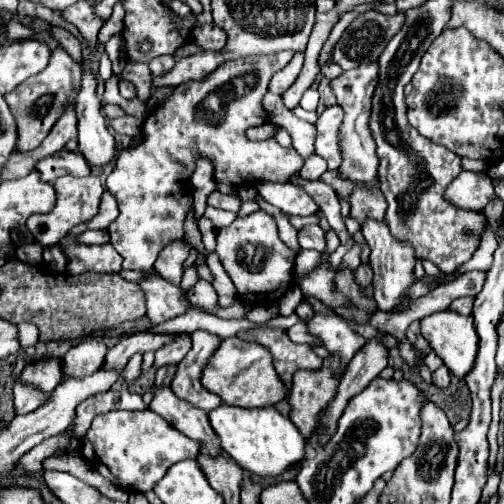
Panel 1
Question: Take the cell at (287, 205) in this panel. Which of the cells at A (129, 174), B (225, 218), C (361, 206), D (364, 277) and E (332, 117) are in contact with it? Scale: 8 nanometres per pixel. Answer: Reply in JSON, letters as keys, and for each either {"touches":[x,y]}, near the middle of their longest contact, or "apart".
{"A":{"touches":[272,181]},"B":"apart","C":"apart","D":"apart","E":"apart"}

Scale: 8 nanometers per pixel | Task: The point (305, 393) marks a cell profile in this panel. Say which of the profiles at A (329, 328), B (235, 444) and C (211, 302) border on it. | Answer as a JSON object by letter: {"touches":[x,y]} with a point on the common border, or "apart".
{"A":{"touches":[338,360]},"B":{"touches":[297,427]},"C":"apart"}

